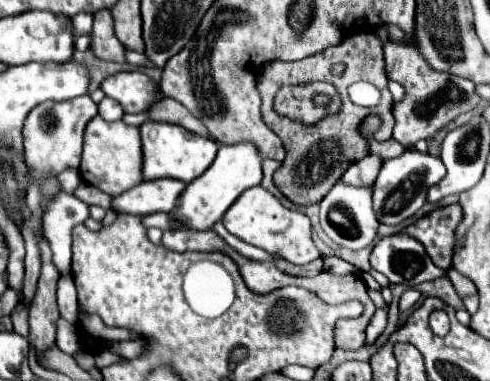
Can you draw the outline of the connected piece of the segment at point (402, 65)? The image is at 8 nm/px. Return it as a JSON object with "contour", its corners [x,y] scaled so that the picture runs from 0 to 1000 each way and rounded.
{"contour":[[[788,113],[784,123],[784,150],[788,150],[788,197],[800,213],[812,213],[829,234],[824,265],[804,276],[804,307],[808,307],[808,333],[804,333],[804,360],[784,375],[763,370],[763,352],[778,328],[776,310],[767,302],[751,302],[735,328],[735,344],[747,365],[755,370],[755,402],[776,402],[776,412],[812,412],[820,407],[827,388],[820,381],[845,381],[857,365],[882,360],[894,339],[914,328],[931,302],[947,297],[951,286],[963,281],[963,249],[967,249],[967,223],[955,207],[943,202],[922,202],[914,192],[890,192],[886,181],[873,181],[873,165],[849,139],[845,123],[833,118],[812,118],[812,113]]]}

